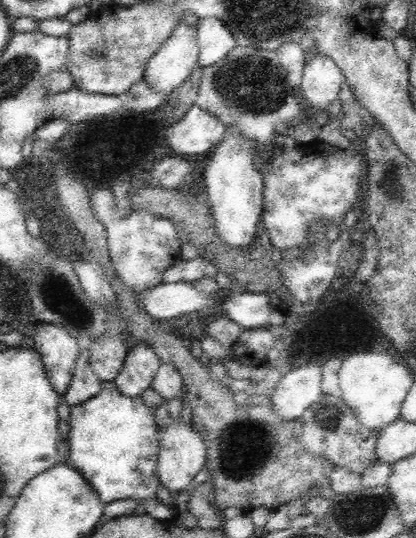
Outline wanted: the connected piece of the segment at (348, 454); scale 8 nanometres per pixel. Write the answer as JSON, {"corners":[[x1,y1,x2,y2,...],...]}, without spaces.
{"corners":[[321,394,300,417,303,422,302,446,313,455,322,455,335,465,346,467,355,473,363,473,375,460,375,445,381,428,363,426,349,409,342,396]]}

